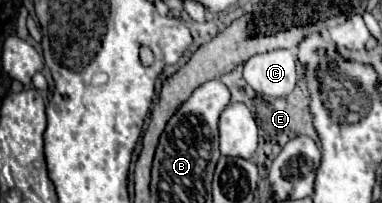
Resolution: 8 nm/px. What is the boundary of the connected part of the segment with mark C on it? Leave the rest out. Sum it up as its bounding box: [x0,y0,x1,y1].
[244,50,298,96]

